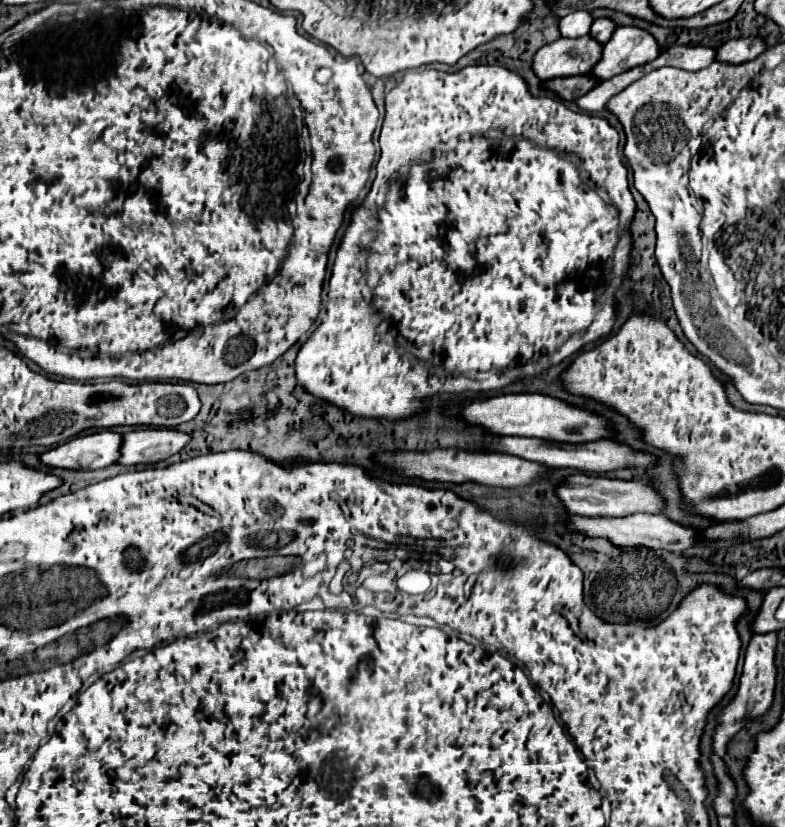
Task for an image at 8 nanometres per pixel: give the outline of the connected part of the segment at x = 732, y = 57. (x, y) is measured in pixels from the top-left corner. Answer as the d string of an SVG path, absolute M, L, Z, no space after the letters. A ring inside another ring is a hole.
M747 37L747 39L733 39L727 41L717 49L715 61L723 61L729 65L741 65L745 61L755 59L765 51L765 43L759 37Z

